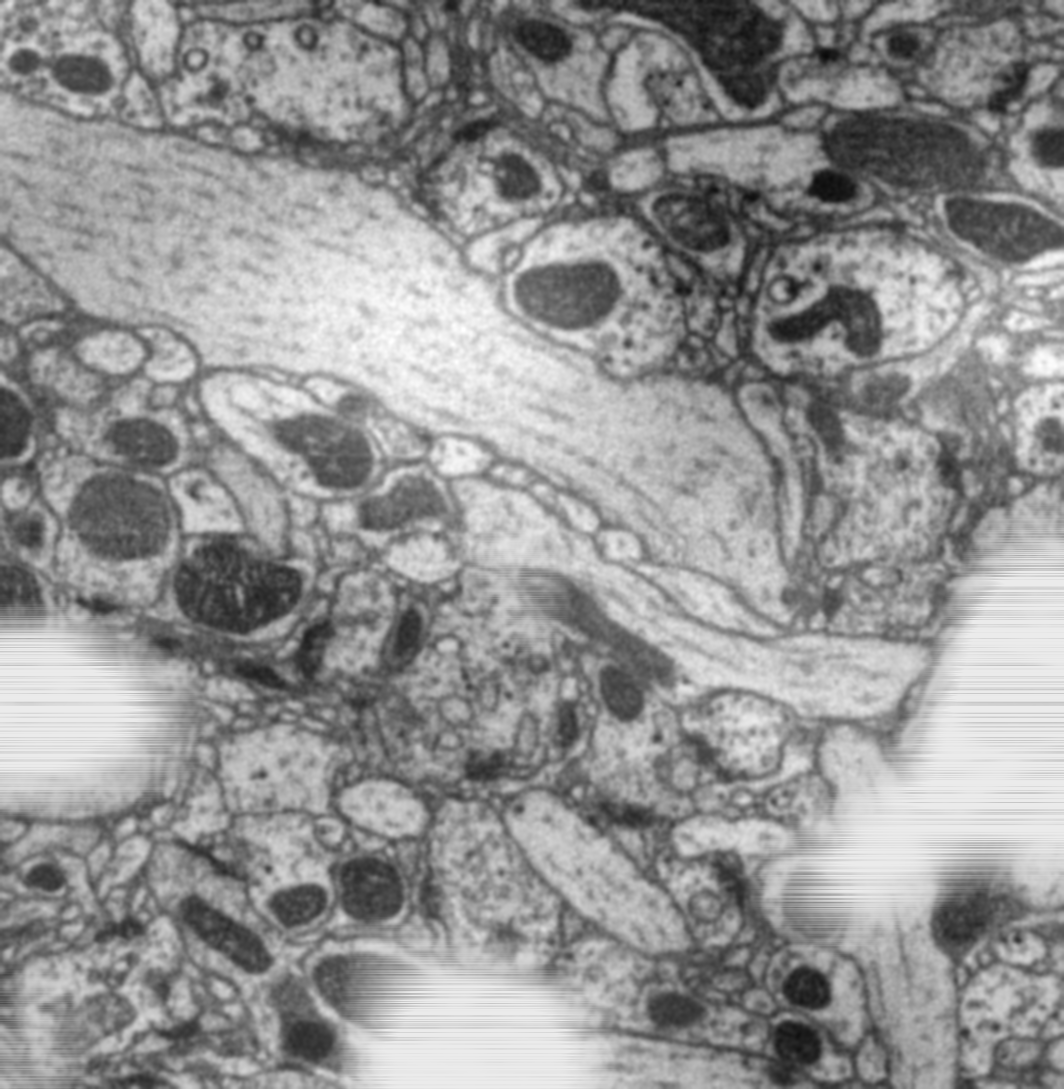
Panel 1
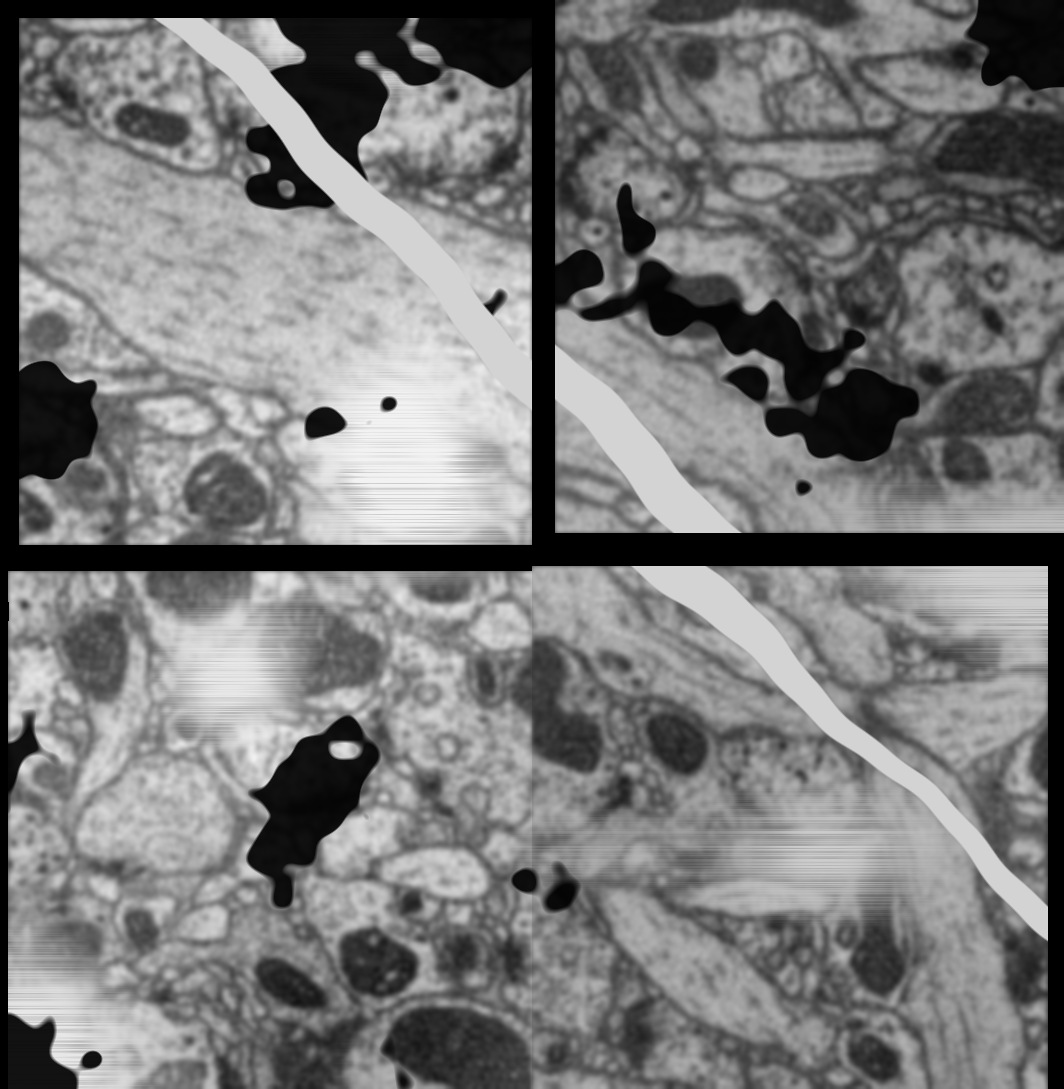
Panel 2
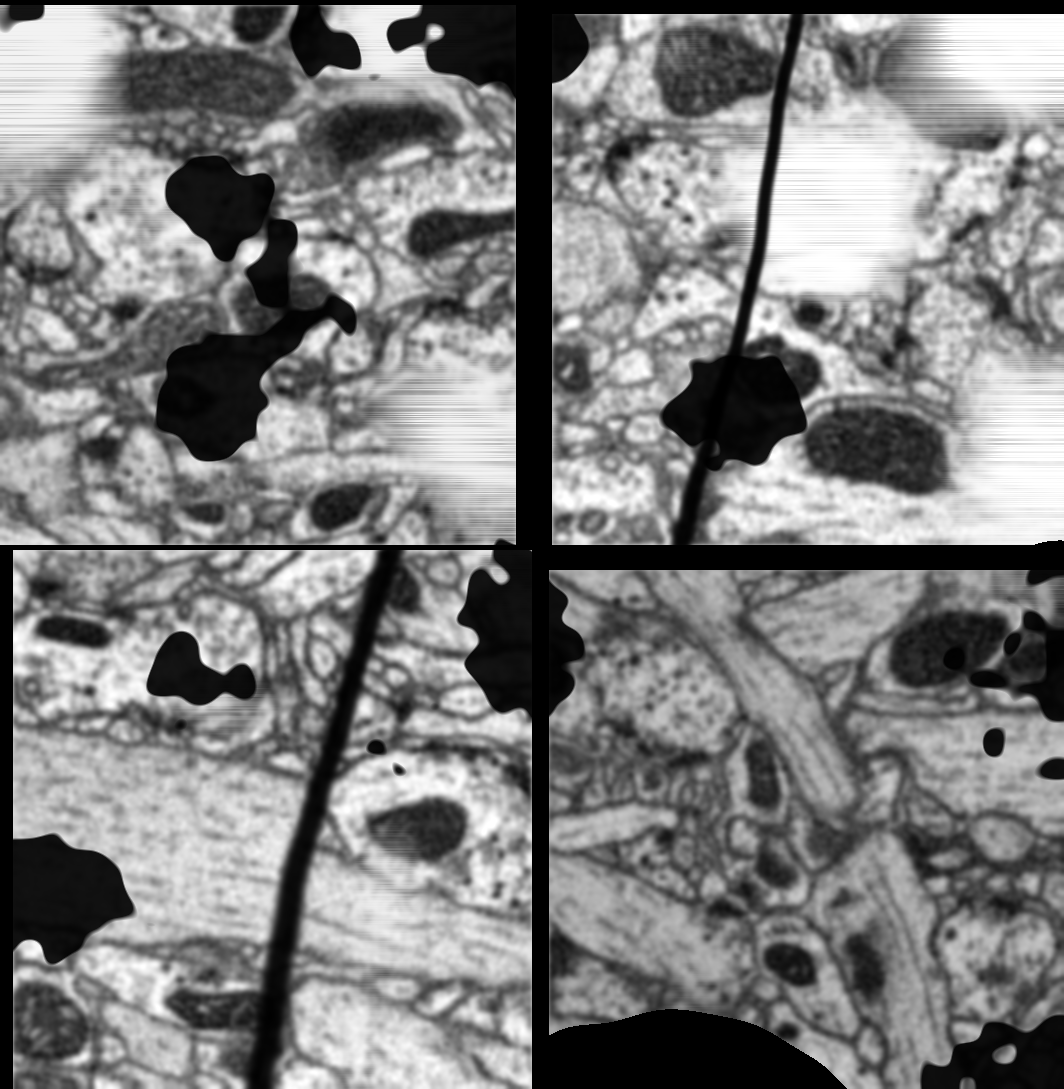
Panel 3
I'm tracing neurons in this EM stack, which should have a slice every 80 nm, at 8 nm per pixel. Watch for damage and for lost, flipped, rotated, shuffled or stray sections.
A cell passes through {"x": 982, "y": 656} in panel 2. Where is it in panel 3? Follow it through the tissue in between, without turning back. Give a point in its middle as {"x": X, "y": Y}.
{"x": 779, "y": 586}

